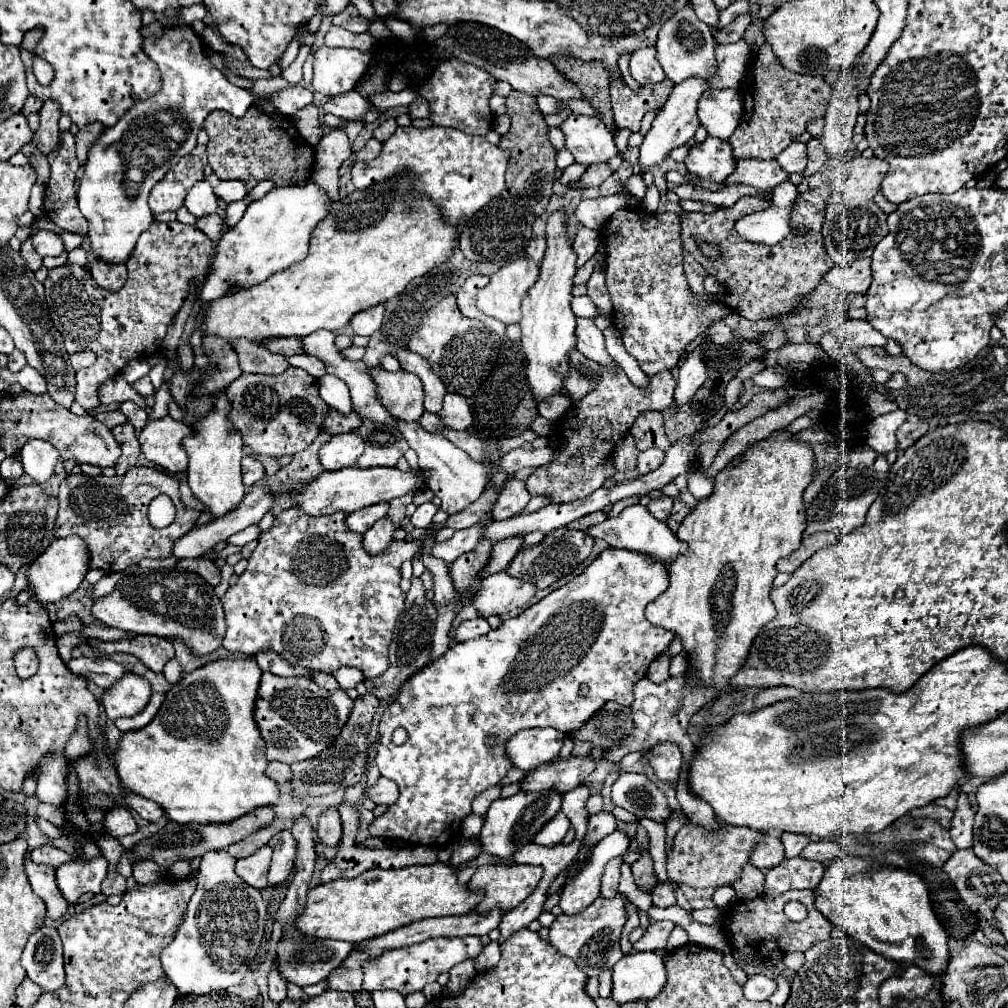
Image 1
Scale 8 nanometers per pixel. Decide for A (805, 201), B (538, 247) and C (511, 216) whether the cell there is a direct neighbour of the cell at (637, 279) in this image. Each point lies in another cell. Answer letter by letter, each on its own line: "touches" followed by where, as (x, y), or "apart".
A: touches (680, 233)
B: apart
C: apart

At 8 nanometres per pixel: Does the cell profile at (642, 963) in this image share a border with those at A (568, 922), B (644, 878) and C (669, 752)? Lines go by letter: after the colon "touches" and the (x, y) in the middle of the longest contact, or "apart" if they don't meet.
A: touches (617, 961)
B: apart
C: apart

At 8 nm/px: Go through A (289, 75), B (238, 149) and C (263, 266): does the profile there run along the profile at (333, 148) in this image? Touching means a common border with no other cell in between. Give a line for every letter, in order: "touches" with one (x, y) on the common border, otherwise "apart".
A: apart
B: touches (314, 159)
C: touches (322, 189)

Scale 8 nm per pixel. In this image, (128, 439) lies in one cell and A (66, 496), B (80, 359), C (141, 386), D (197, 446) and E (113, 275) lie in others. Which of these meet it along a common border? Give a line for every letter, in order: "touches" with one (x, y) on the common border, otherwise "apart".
A: touches (127, 470)
B: apart
C: apart
D: apart
E: apart

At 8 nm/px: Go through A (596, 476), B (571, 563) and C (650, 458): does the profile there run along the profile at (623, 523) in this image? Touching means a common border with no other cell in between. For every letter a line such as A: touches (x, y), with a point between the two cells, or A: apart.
A: apart
B: touches (588, 534)
C: apart

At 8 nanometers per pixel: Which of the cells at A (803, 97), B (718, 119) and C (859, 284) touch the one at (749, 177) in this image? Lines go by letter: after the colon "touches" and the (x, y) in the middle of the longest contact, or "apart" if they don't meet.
A: touches (756, 158)
B: apart
C: apart

